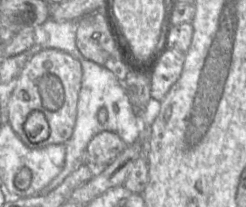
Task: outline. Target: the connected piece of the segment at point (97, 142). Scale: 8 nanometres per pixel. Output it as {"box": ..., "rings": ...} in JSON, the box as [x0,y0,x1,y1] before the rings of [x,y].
{"box":[84,131,126,165],"rings":[[[102,131],[88,143],[84,155],[84,164],[108,165],[126,146],[116,133]]]}

